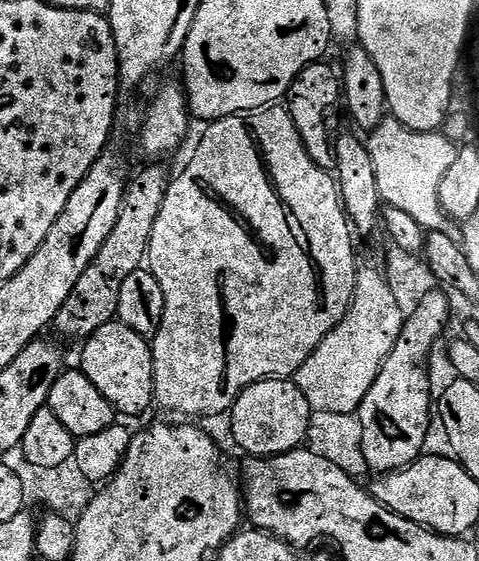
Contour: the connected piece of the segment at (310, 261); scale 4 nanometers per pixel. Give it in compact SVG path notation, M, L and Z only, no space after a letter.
M274 104L266 106L263 110L254 110L244 114L232 114L226 118L219 118L216 122L208 123L204 127L206 134L202 136L201 143L197 146L197 162L186 164L186 170L181 175L174 177L169 184L169 191L165 194L163 208L159 208L159 216L155 216L155 228L151 228L151 240L149 241L149 253L147 255L147 269L153 273L155 280L159 280L159 288L163 288L163 320L159 324L156 334L152 335L151 345L153 347L153 397L156 405L162 406L165 410L174 410L177 414L198 414L201 418L213 418L216 414L228 415L237 403L237 397L251 384L261 382L265 378L283 378L292 379L303 368L303 364L319 348L319 344L330 332L343 320L343 316L349 311L349 305L355 292L357 283L357 272L359 261L357 254L353 251L354 231L351 229L351 223L345 213L344 205L341 201L341 191L335 181L334 175L324 166L317 166L315 160L305 151L305 145L301 143L301 137L297 135L295 120L289 115L288 109L284 105Z

